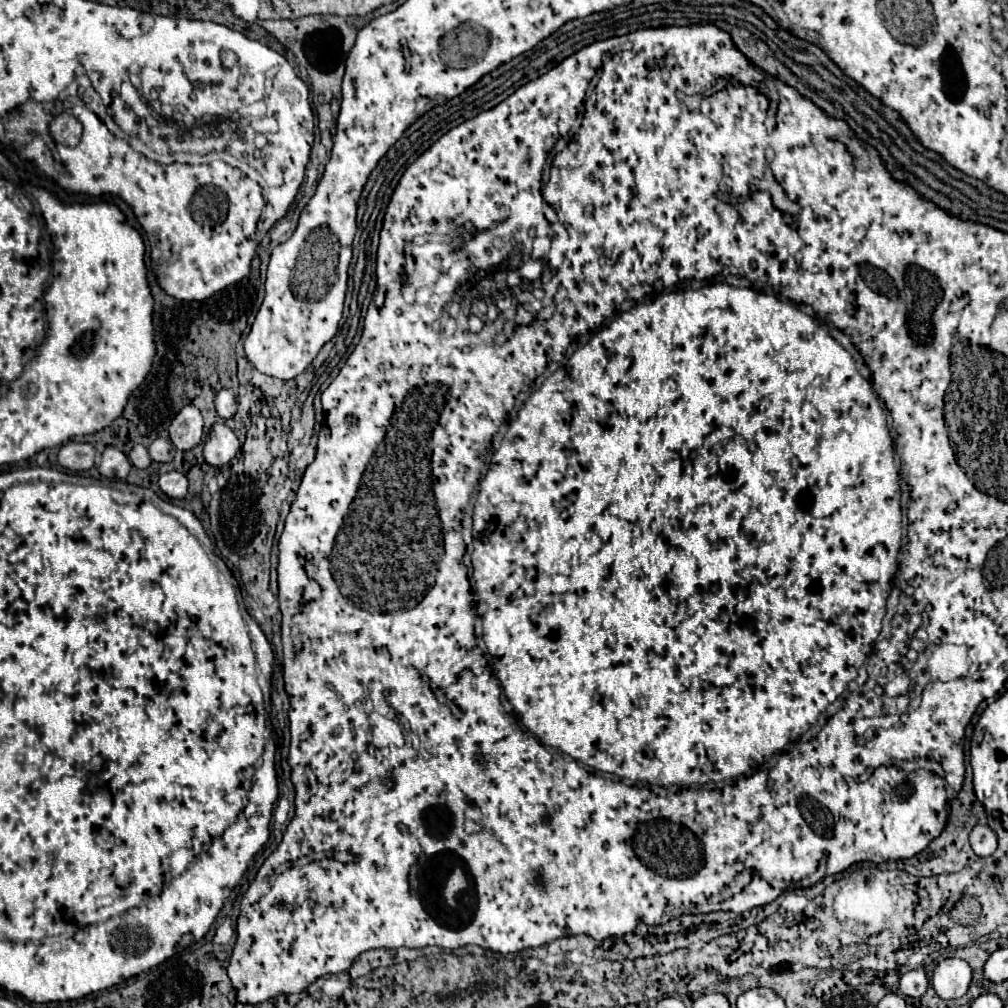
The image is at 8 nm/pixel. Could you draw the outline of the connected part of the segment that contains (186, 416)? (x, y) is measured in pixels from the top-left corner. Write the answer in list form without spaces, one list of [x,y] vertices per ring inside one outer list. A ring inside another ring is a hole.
[[[186,405],[180,409],[180,413],[172,419],[168,427],[170,441],[174,443],[176,449],[188,451],[202,441],[202,425],[204,425],[204,419],[200,409],[194,405]]]

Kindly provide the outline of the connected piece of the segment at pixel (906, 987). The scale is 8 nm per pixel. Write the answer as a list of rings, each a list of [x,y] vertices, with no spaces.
[[[914,969],[908,971],[900,977],[900,993],[908,995],[908,997],[922,997],[928,989],[928,977],[924,973],[924,969]]]

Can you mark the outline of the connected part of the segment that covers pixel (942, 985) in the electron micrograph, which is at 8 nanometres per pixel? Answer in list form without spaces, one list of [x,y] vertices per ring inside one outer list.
[[[944,959],[936,965],[932,975],[932,989],[942,999],[962,997],[972,981],[972,969],[964,959]]]

